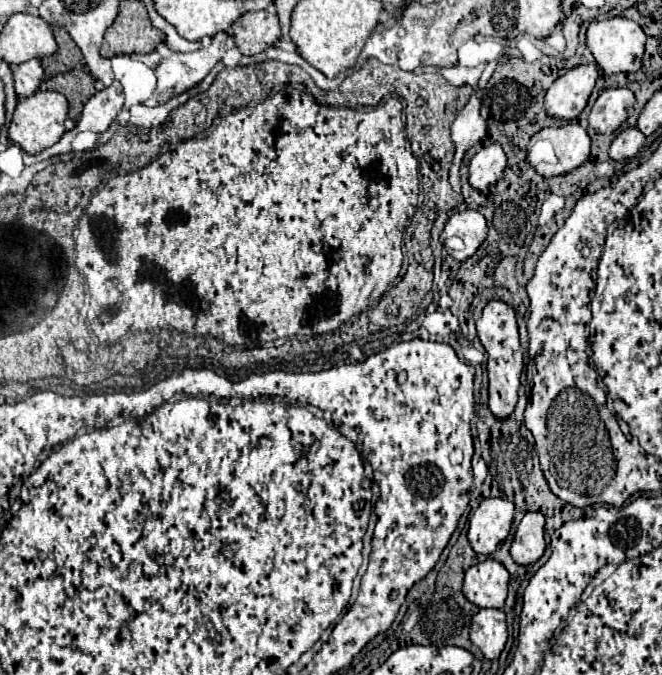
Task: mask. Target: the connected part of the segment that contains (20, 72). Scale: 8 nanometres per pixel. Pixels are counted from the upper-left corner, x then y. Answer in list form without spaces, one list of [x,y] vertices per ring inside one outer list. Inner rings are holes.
[[[29,60],[13,70],[17,96],[33,96],[43,82],[43,66],[39,60]]]

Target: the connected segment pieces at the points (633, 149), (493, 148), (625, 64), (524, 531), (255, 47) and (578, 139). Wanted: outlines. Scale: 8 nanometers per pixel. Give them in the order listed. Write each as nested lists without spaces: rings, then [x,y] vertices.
[[[627,128],[623,130],[611,144],[609,148],[609,158],[611,160],[627,160],[627,158],[633,158],[641,146],[645,144],[645,136],[639,128]]]
[[[489,144],[481,148],[469,162],[469,184],[475,190],[485,192],[497,180],[503,178],[507,158],[499,144]]]
[[[621,16],[599,20],[587,28],[587,48],[593,52],[597,64],[607,76],[619,72],[637,72],[641,68],[641,56],[645,52],[645,32],[639,24]]]
[[[527,512],[517,526],[511,556],[517,564],[535,564],[545,552],[545,518],[539,512]]]
[[[259,10],[241,16],[241,22],[233,26],[235,44],[245,56],[255,56],[281,38],[281,26],[275,10]]]
[[[567,122],[563,126],[555,128],[543,128],[535,136],[531,136],[531,142],[527,146],[527,162],[535,168],[537,174],[551,178],[551,176],[561,176],[577,166],[581,166],[589,158],[589,134],[585,128],[581,128],[577,122]]]

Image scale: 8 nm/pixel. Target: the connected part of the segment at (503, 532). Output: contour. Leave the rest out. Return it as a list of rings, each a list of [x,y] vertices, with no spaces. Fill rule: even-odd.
[[[483,498],[469,520],[469,544],[477,554],[495,552],[509,536],[513,502],[507,498]]]

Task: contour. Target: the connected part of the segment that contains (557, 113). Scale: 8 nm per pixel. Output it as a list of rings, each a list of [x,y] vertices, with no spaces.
[[[585,64],[569,70],[553,82],[545,94],[545,110],[561,120],[575,120],[587,106],[587,100],[597,82],[597,66]]]

